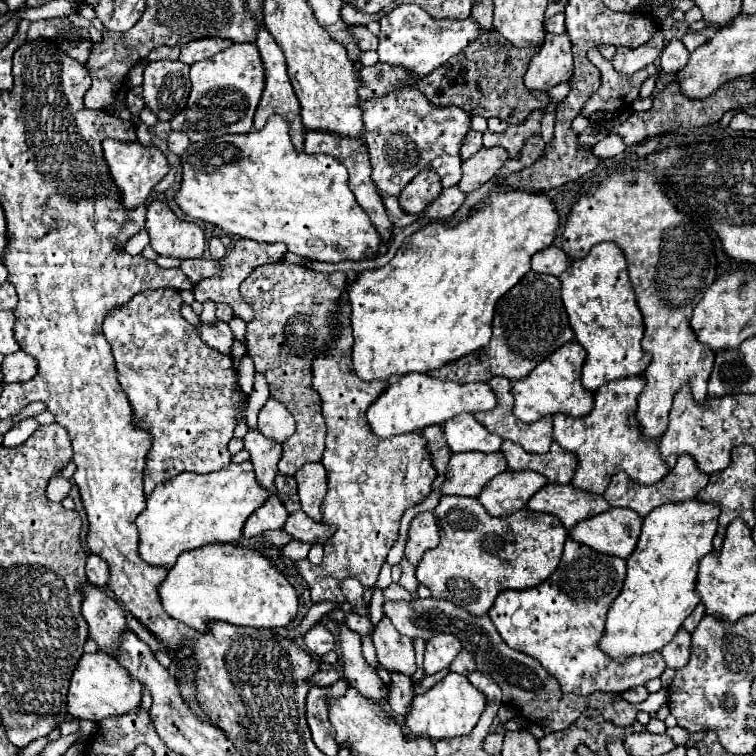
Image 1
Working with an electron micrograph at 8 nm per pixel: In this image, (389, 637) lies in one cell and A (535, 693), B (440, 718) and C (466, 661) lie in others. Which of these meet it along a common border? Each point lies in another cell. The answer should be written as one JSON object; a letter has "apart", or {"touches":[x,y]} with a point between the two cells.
{"A":{"touches":[397,629]},"B":"apart","C":"apart"}

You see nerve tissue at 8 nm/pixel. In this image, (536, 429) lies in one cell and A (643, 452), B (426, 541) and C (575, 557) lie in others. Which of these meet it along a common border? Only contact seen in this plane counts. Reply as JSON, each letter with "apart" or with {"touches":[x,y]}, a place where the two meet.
{"A":{"touches":[552,428]},"B":"apart","C":"apart"}

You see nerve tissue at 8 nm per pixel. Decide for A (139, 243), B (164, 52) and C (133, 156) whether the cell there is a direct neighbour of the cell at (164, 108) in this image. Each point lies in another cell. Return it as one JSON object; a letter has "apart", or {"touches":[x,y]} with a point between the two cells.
{"A":"apart","B":{"touches":[162,59]},"C":"apart"}

